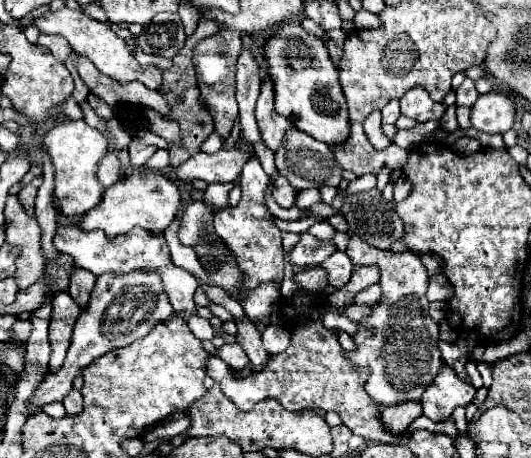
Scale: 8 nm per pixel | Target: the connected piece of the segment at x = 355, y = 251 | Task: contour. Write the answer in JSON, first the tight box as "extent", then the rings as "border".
{"extent":[345,237,443,407],"border":[[[351,237],[351,243],[345,253],[353,261],[353,265],[377,265],[381,269],[379,285],[383,289],[379,305],[375,305],[373,313],[361,321],[361,329],[369,327],[369,333],[357,333],[353,337],[357,349],[353,353],[347,353],[347,357],[357,367],[371,369],[371,377],[365,389],[375,403],[387,407],[405,401],[419,401],[421,393],[435,379],[443,365],[437,347],[439,325],[427,313],[427,269],[423,267],[421,259],[409,251],[387,253],[367,245],[359,237]]]}

